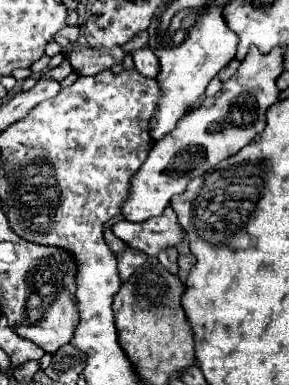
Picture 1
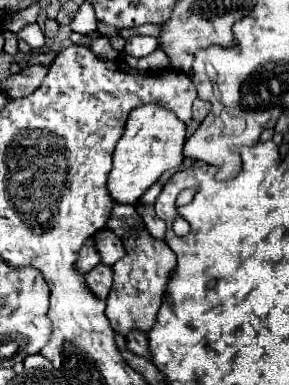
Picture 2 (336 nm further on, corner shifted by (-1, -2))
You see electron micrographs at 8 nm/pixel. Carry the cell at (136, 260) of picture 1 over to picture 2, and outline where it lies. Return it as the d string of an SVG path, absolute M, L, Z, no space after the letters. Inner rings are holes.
M98 264L94 270L84 274L84 282L96 298L106 300L106 296L110 292L110 286L112 286L112 270L104 264Z

